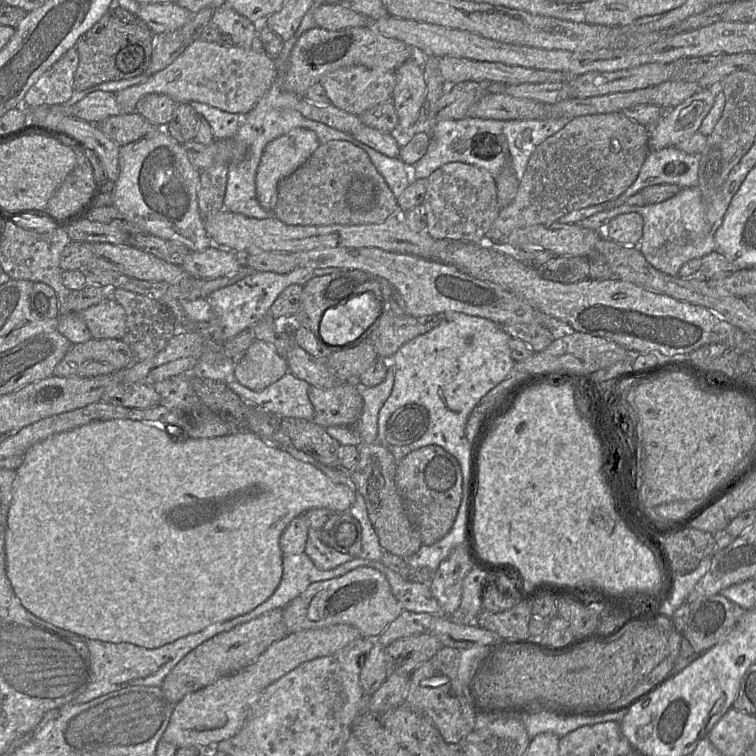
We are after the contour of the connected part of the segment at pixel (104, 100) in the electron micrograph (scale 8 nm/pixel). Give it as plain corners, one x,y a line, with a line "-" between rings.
95,91
86,95
71,107
65,107
65,114
91,124
99,124
110,116
120,115
121,109
117,104
115,93

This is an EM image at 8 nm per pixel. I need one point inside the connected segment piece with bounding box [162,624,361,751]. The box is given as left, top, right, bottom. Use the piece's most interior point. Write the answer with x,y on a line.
202,719

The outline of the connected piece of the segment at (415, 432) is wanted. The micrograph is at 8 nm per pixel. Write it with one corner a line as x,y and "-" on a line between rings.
407,404
395,411
386,425
385,438
389,445
403,446
417,441
429,426
426,408

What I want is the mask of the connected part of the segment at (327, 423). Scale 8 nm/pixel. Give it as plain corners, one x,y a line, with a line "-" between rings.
340,382
332,388
310,386
308,397
314,407
313,422
324,427
353,427
363,410
361,386
357,382

